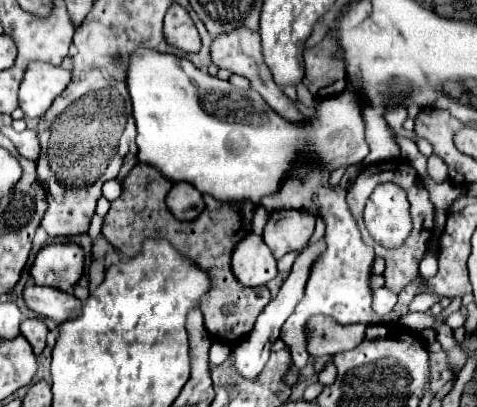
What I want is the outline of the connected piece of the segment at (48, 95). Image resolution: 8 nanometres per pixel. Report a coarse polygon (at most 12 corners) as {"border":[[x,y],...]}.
{"border":[[29,63],[19,107],[39,119],[63,93],[71,73]]}

